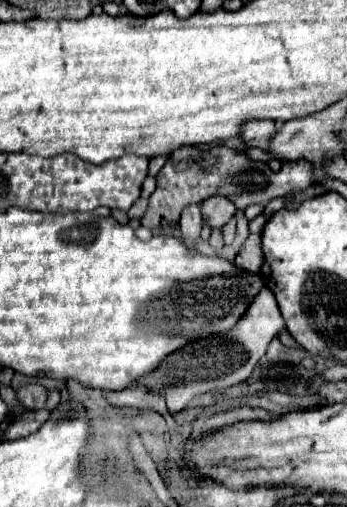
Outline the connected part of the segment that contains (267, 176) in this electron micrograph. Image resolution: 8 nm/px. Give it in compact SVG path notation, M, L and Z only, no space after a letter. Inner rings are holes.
M183 147L169 155L165 167L159 171L157 189L149 197L149 209L141 219L143 227L149 227L151 231L161 227L161 219L169 223L177 223L181 217L183 207L205 201L207 197L221 195L235 203L237 209L245 209L251 203L257 203L265 207L275 197L285 197L293 189L307 189L315 183L313 167L307 161L291 161L283 163L279 173L273 173L267 163L253 161L245 155L245 151L229 149L229 147L213 147L207 151L199 151L197 147ZM163 175L163 185L161 185Z

